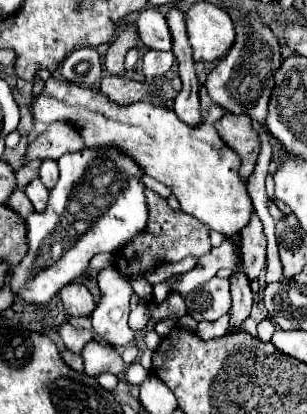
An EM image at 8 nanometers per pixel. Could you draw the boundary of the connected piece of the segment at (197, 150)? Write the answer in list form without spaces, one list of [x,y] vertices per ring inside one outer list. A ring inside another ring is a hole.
[[[51,76],[45,80],[41,96],[31,98],[29,110],[37,122],[71,122],[79,130],[85,148],[117,148],[147,176],[171,188],[173,196],[181,204],[181,210],[195,216],[211,230],[229,236],[241,232],[241,228],[249,222],[253,204],[243,180],[237,174],[239,156],[223,144],[213,128],[213,124],[225,114],[225,110],[217,104],[209,108],[203,124],[191,128],[183,124],[171,108],[153,106],[147,100],[133,102],[129,106],[113,104],[113,100],[99,90],[81,88]]]

